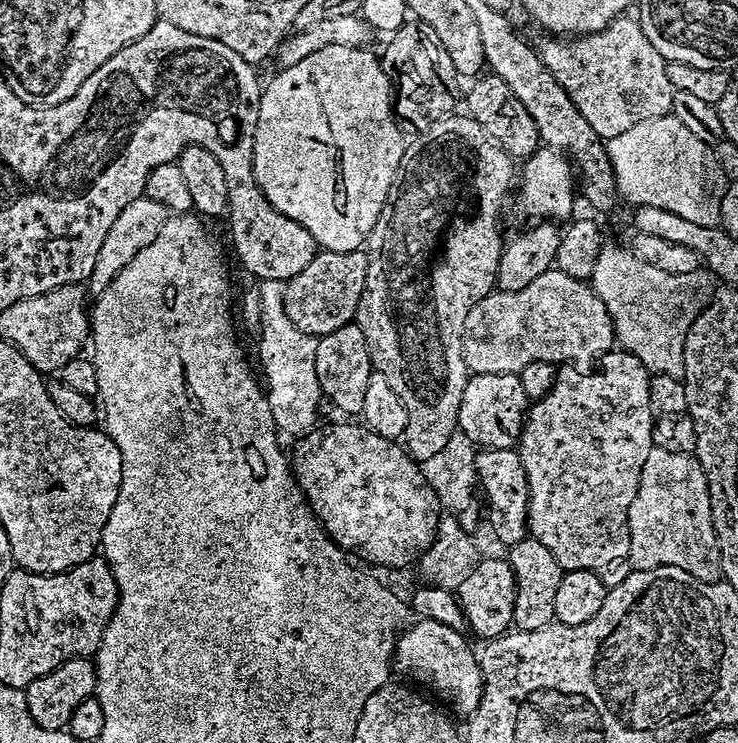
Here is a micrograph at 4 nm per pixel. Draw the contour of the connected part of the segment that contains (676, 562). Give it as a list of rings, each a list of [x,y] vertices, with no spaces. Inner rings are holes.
[[[652,448],[650,454],[646,454],[642,478],[638,478],[638,494],[634,494],[634,502],[630,502],[628,507],[628,529],[628,562],[633,569],[654,570],[658,566],[678,566],[678,570],[686,570],[686,574],[694,574],[694,578],[702,582],[721,579],[714,522],[710,522],[710,490],[706,486],[706,474],[695,455],[661,448]]]

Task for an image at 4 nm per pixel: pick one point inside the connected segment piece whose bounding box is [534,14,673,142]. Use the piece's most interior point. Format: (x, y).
(615, 77)

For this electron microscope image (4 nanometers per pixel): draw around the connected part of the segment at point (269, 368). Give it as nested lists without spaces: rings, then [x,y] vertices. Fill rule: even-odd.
[[[278,280],[259,281],[258,297],[261,304],[260,364],[264,367],[266,395],[270,402],[270,414],[277,429],[291,438],[299,438],[317,427],[316,407],[322,397],[318,386],[318,374],[314,370],[314,354],[317,337],[302,334],[290,318],[286,318],[284,284]]]

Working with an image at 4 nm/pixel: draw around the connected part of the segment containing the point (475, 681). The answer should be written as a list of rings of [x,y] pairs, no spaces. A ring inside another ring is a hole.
[[[417,619],[415,623],[413,628],[405,627],[397,635],[395,667],[401,668],[406,675],[413,676],[417,680],[415,681],[417,685],[425,684],[420,686],[429,693],[437,692],[445,700],[443,703],[453,713],[456,711],[460,718],[467,718],[475,710],[481,698],[482,682],[477,653],[474,648],[472,652],[471,646],[464,641],[463,631],[442,626],[442,622],[433,620]]]

